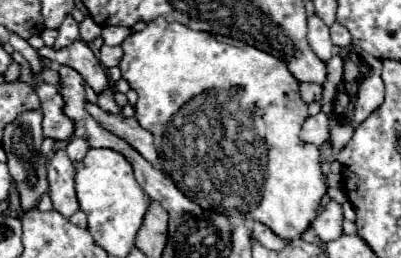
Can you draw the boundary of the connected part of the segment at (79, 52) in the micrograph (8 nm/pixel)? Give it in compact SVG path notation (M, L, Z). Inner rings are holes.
M74 41L72 45L64 47L64 49L58 49L58 51L52 49L52 47L40 47L38 55L54 61L58 65L68 65L74 71L78 71L80 77L84 79L84 83L90 89L94 89L96 95L100 95L110 85L106 69L100 65L100 61L90 51L90 47L84 45L84 41Z

